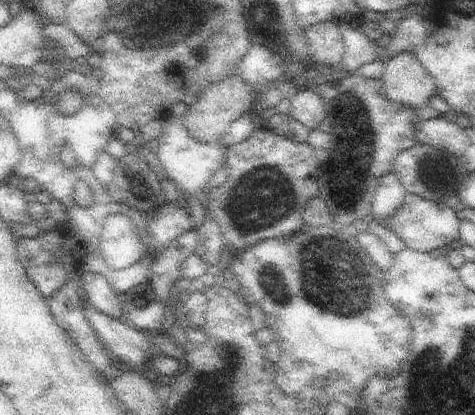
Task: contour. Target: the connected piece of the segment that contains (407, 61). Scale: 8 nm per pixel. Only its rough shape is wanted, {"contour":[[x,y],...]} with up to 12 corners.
{"contour":[[412,53],[385,62],[391,102],[427,107],[435,78]]}

